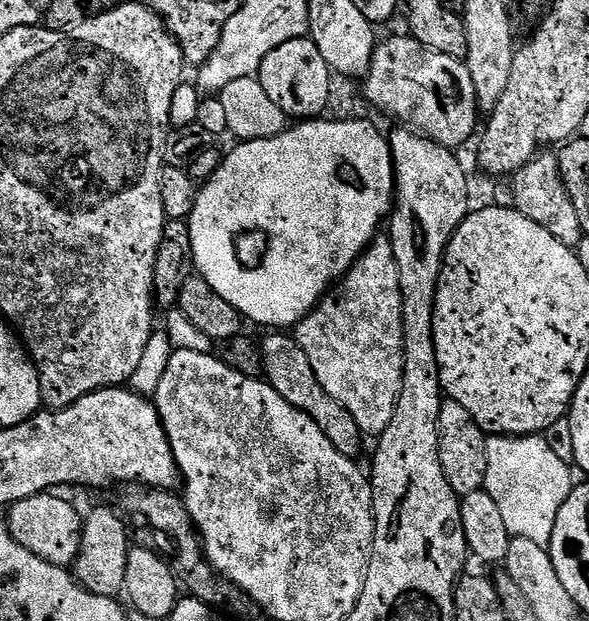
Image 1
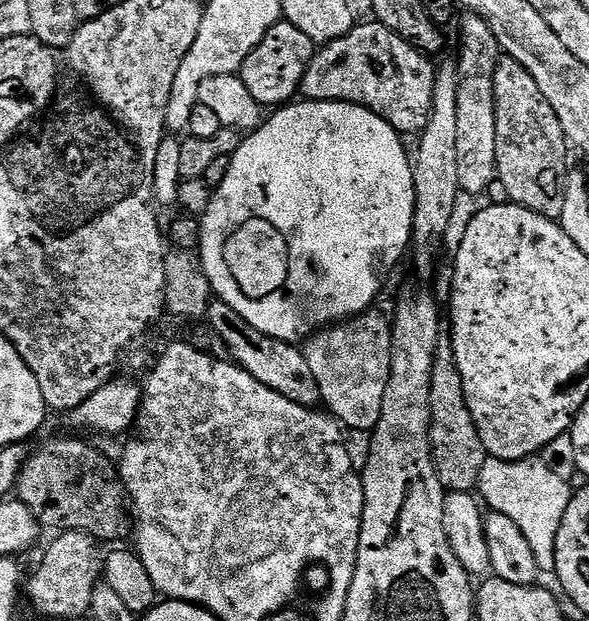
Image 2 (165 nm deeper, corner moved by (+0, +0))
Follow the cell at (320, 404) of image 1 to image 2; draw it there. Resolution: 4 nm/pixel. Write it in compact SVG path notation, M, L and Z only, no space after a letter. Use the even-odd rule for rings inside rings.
M218 298L213 299L206 322L226 342L228 355L240 367L245 368L262 386L282 394L282 398L290 398L290 402L298 402L305 408L316 408L321 403L318 381L310 370L310 362L306 362L303 351L297 345L287 344L278 338L270 338L270 334L262 334L262 330L254 330L238 310L226 306Z

